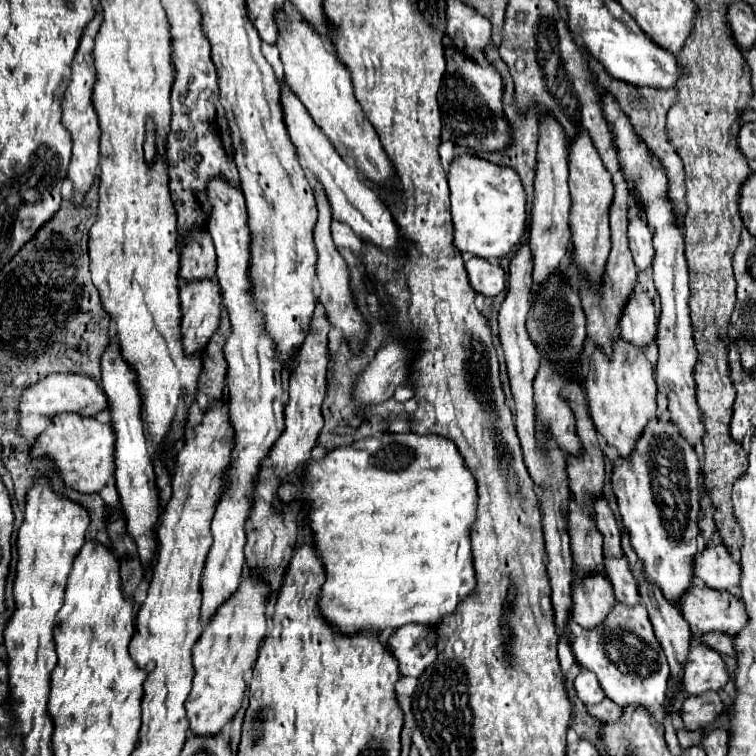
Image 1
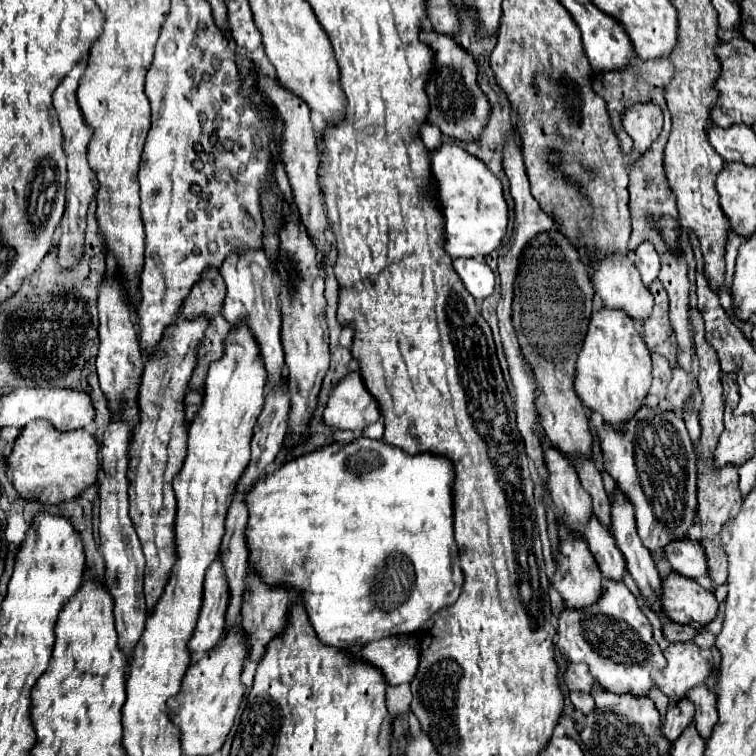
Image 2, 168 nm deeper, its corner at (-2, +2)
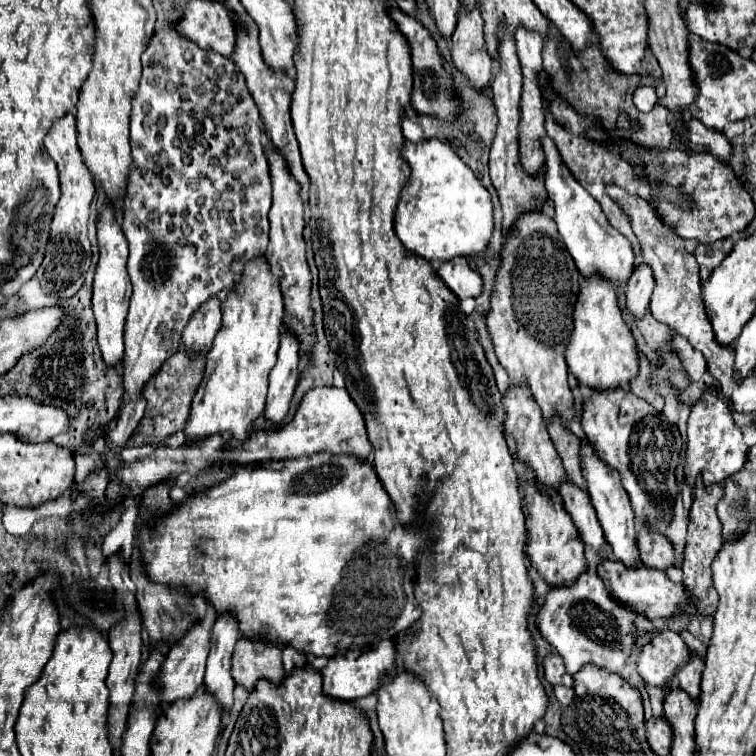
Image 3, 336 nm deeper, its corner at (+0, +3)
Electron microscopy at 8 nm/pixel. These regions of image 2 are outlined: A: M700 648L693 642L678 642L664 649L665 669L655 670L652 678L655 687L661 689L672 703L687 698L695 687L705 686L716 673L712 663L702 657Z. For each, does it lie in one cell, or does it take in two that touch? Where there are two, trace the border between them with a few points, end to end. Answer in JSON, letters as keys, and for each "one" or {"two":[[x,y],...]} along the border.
{"A":"one"}

